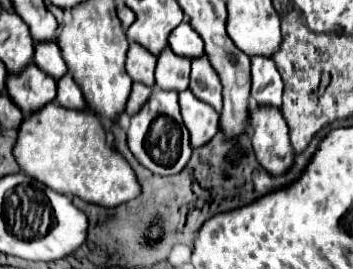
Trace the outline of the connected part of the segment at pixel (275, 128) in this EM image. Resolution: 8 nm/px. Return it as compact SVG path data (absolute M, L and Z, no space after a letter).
M250 109L252 147L260 165L272 173L282 175L294 159L288 139L288 127L280 109Z

